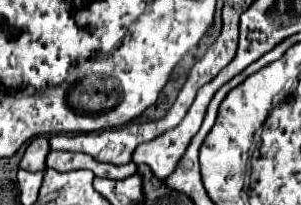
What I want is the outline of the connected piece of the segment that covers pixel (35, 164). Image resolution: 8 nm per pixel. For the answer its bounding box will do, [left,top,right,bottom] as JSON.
[20,137,50,171]

